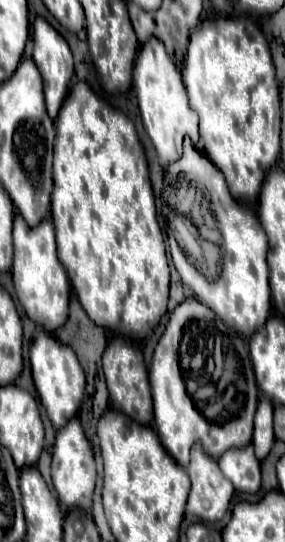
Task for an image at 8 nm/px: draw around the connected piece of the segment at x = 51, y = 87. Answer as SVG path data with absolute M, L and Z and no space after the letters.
M42 16L34 20L34 54L42 80L50 118L58 116L60 104L68 94L68 82L74 74L74 56L64 36Z

